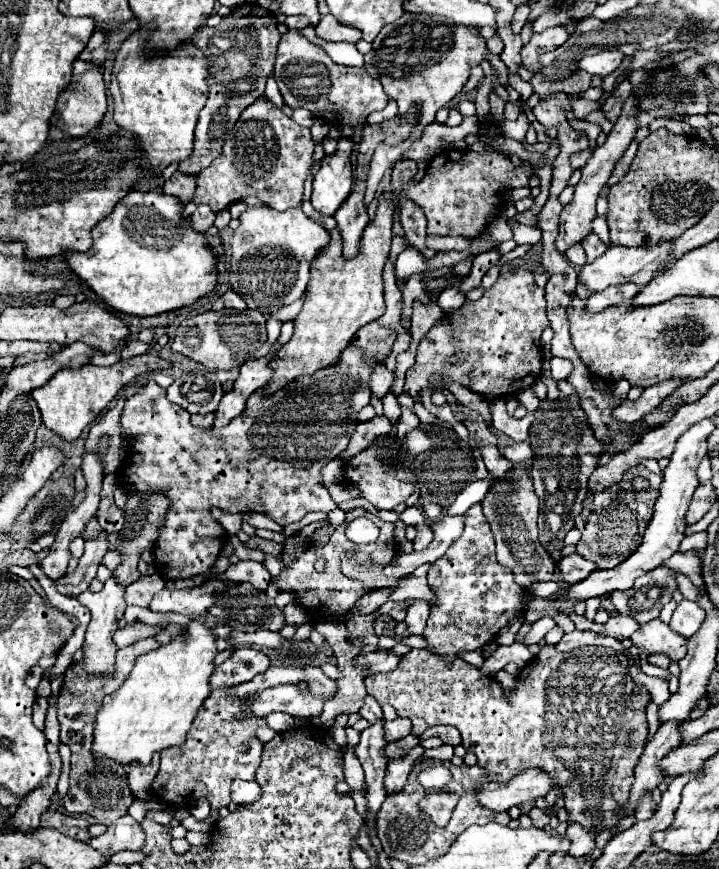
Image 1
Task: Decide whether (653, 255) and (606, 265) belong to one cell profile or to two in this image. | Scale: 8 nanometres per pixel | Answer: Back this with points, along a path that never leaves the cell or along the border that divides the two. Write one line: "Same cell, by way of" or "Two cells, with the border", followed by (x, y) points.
Same cell, by way of (629, 267)

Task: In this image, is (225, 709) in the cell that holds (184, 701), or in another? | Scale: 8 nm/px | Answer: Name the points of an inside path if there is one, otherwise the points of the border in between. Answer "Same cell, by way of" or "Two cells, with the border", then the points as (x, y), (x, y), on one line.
Two cells, with the border (160, 753), (171, 746), (181, 746), (181, 744), (185, 743), (187, 732), (191, 729), (199, 708), (201, 708), (203, 702), (212, 691)

